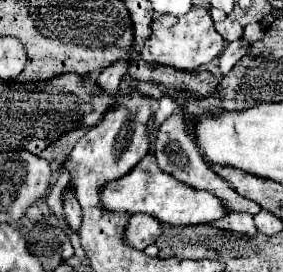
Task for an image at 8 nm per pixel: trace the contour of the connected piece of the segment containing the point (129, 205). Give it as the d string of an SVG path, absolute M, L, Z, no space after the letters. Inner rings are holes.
M151 153L139 165L135 165L135 169L131 169L129 175L117 181L111 181L101 193L103 193L101 201L105 207L111 207L115 211L147 213L167 225L201 225L201 223L211 223L215 219L221 219L223 215L229 213L223 207L221 199L217 199L209 191L197 191L177 181L173 175L167 175L165 171L161 171Z

